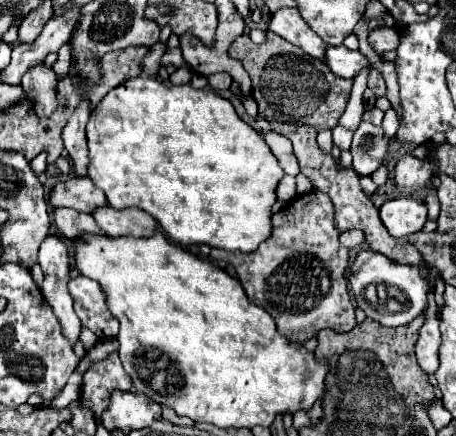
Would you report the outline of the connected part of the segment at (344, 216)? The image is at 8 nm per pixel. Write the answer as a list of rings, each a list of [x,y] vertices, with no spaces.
[[[272,122],[272,128],[274,132],[286,136],[292,144],[294,144],[294,154],[298,158],[298,164],[300,164],[300,172],[308,176],[308,180],[314,184],[316,190],[320,192],[326,192],[336,210],[338,210],[338,230],[348,230],[348,228],[360,228],[364,234],[366,234],[366,242],[370,244],[370,248],[374,252],[380,252],[388,258],[392,258],[394,262],[400,262],[400,264],[410,264],[410,266],[418,266],[426,272],[426,266],[422,262],[422,256],[418,254],[418,250],[406,240],[406,238],[392,238],[388,234],[388,230],[382,226],[382,220],[378,218],[378,208],[372,204],[370,196],[362,192],[360,184],[358,184],[358,174],[354,172],[354,168],[342,168],[338,162],[332,160],[330,154],[324,154],[318,144],[316,144],[316,130],[312,126],[292,126],[292,124],[278,124],[278,122]]]

